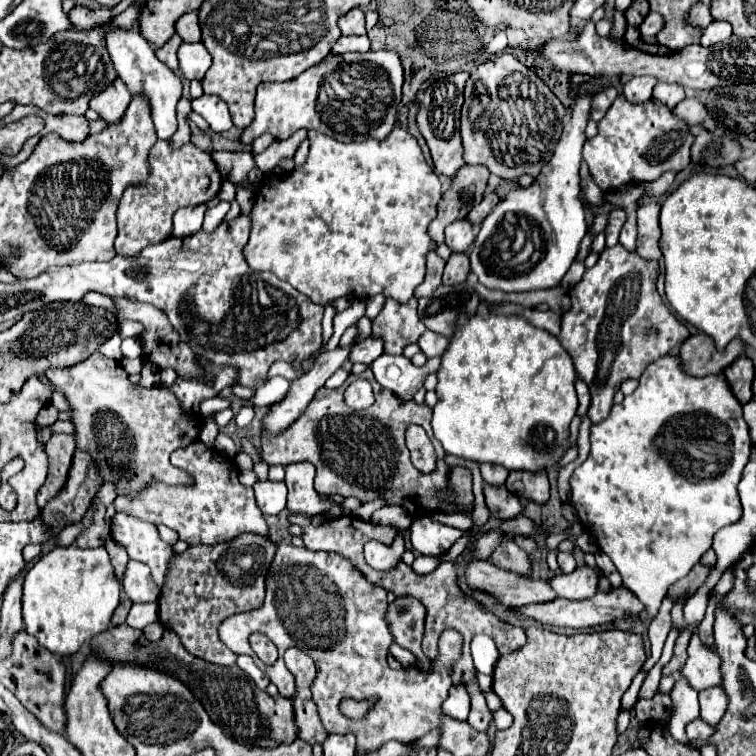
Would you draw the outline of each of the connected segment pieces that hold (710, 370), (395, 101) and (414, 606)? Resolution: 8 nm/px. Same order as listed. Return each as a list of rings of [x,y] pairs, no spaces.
[[[696,334],[690,336],[678,356],[682,360],[682,368],[690,376],[708,376],[708,374],[720,374],[732,360],[736,360],[742,354],[744,344],[740,340],[732,340],[724,350],[714,348],[714,340],[710,336]]]
[[[370,50],[346,56],[330,54],[322,64],[308,68],[294,80],[258,86],[256,116],[242,132],[240,144],[250,146],[254,138],[266,132],[278,140],[286,140],[286,136],[292,136],[300,128],[320,130],[340,142],[384,140],[396,126],[402,80],[404,72],[396,52]]]
[[[400,596],[388,604],[384,620],[394,636],[394,642],[406,650],[410,650],[418,658],[418,666],[425,672],[430,671],[431,660],[420,650],[422,634],[424,634],[424,618],[426,608],[414,596]]]

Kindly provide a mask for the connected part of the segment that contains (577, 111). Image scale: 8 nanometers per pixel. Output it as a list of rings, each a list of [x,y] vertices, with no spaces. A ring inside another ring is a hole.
[[[580,98],[576,102],[574,112],[572,112],[572,120],[564,126],[564,132],[556,144],[556,150],[554,150],[554,156],[550,158],[550,164],[546,168],[542,168],[542,174],[534,180],[534,184],[528,188],[512,190],[482,222],[482,228],[480,228],[480,232],[472,244],[472,250],[470,250],[470,264],[472,264],[472,272],[476,274],[476,278],[482,278],[478,282],[484,284],[486,288],[502,290],[502,292],[528,292],[528,290],[554,288],[554,286],[560,286],[566,270],[570,268],[572,260],[576,258],[576,254],[580,250],[580,242],[586,234],[584,204],[578,198],[580,196],[578,170],[580,170],[580,162],[582,162],[582,148],[586,142],[584,128],[588,122],[588,106],[590,106],[590,98]],[[508,212],[524,214],[542,230],[544,252],[540,254],[540,260],[524,274],[510,274],[510,276],[488,274],[486,262],[482,258],[482,250],[494,238],[494,234],[500,230],[504,216]]]

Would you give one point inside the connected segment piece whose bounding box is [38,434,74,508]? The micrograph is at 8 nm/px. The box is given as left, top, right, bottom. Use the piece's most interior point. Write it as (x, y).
(60, 449)

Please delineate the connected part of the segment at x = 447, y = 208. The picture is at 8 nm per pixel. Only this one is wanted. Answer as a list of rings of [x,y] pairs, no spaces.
[[[462,166],[452,178],[450,188],[438,204],[438,216],[432,220],[428,234],[436,244],[444,242],[444,228],[454,220],[462,220],[484,198],[484,188],[490,172],[478,166]]]

